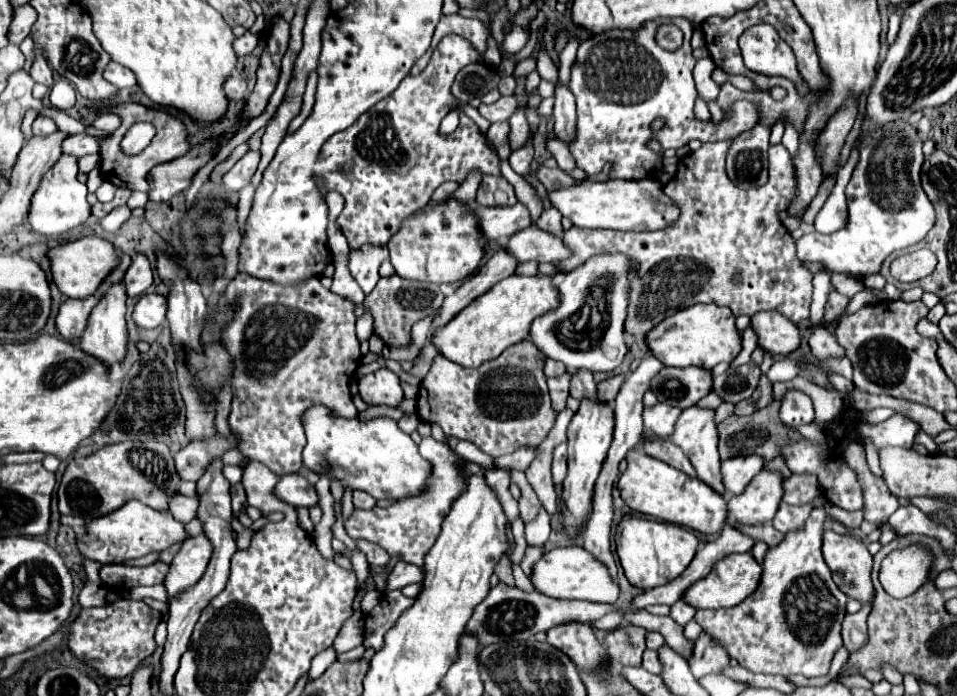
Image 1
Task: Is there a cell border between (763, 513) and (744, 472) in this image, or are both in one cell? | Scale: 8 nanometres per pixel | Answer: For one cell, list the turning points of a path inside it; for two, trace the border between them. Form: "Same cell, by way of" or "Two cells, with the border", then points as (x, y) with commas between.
Two cells, with the border (729, 496), (744, 493), (745, 487), (749, 485), (753, 477), (756, 477), (765, 466)

